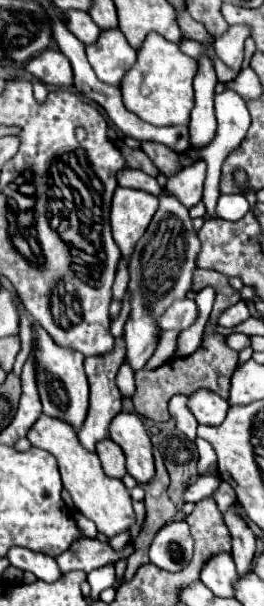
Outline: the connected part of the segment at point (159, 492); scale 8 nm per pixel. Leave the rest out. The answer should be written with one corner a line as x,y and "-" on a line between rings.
153,446
153,455
155,459
155,476
141,488
145,490
145,524
135,538
137,542
137,552
127,560
127,570
125,570
125,582
129,582
137,568
147,564
147,546
153,540
153,534
167,522
171,520
181,520
177,506
169,500
167,496
167,486
169,486
169,474
165,470
164,460
157,448

